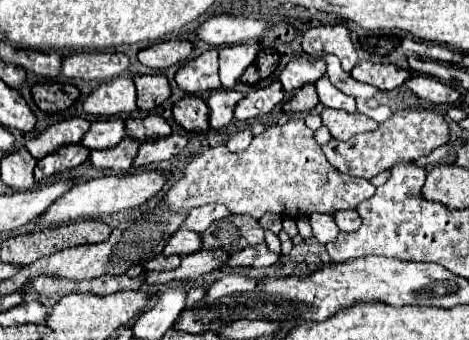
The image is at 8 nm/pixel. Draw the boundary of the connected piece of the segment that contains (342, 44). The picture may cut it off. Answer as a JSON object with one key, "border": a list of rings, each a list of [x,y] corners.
{"border":[[[320,25],[308,29],[302,37],[302,49],[316,57],[322,53],[334,53],[342,61],[344,71],[352,71],[358,63],[350,31],[342,25]]]}

